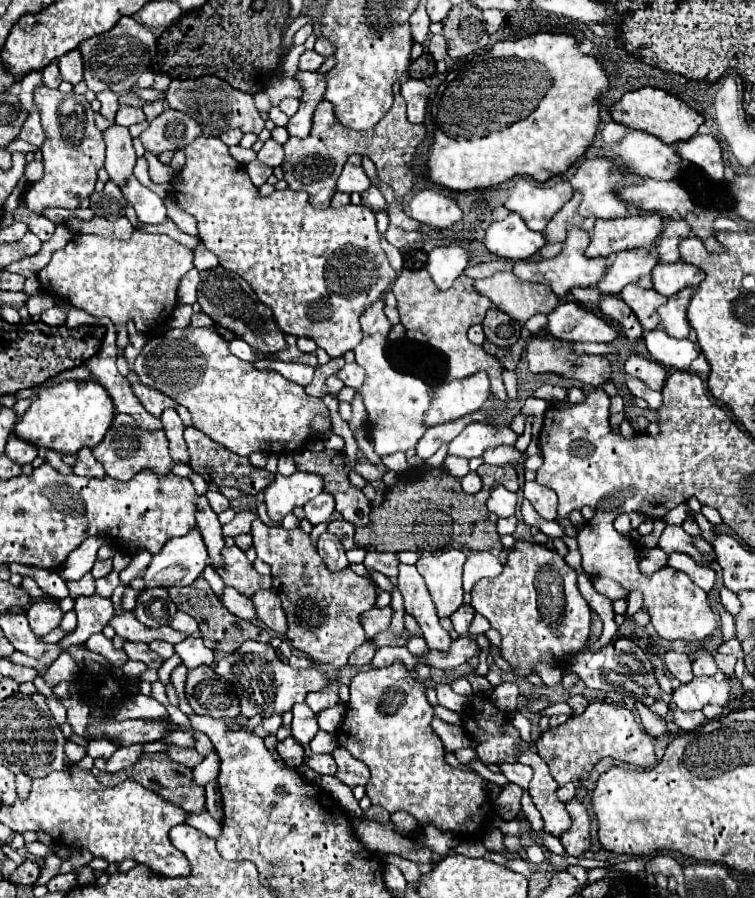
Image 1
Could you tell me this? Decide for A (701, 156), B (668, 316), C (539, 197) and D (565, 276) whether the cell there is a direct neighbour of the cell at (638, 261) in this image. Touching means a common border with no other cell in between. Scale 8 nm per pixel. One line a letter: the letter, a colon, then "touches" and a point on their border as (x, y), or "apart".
A: apart
B: apart
C: apart
D: touches (605, 271)

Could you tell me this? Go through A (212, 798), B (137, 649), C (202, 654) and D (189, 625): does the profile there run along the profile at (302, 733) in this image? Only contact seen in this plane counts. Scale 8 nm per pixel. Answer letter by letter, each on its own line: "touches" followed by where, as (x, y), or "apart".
A: apart
B: apart
C: apart
D: apart

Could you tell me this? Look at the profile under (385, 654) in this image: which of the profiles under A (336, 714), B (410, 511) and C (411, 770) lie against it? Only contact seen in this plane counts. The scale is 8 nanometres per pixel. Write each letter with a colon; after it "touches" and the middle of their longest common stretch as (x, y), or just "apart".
A: apart
B: apart
C: touches (393, 662)

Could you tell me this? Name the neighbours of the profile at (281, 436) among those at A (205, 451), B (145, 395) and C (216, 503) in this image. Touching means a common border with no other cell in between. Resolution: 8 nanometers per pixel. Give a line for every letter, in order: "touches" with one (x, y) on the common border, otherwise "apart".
A: touches (218, 442)
B: touches (158, 390)
C: apart

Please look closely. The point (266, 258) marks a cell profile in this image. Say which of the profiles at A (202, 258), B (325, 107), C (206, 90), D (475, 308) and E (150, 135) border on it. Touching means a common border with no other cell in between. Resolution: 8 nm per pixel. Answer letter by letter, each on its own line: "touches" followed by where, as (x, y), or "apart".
A: touches (211, 251)
B: touches (308, 198)
C: touches (210, 135)
D: touches (394, 280)
E: touches (192, 140)

